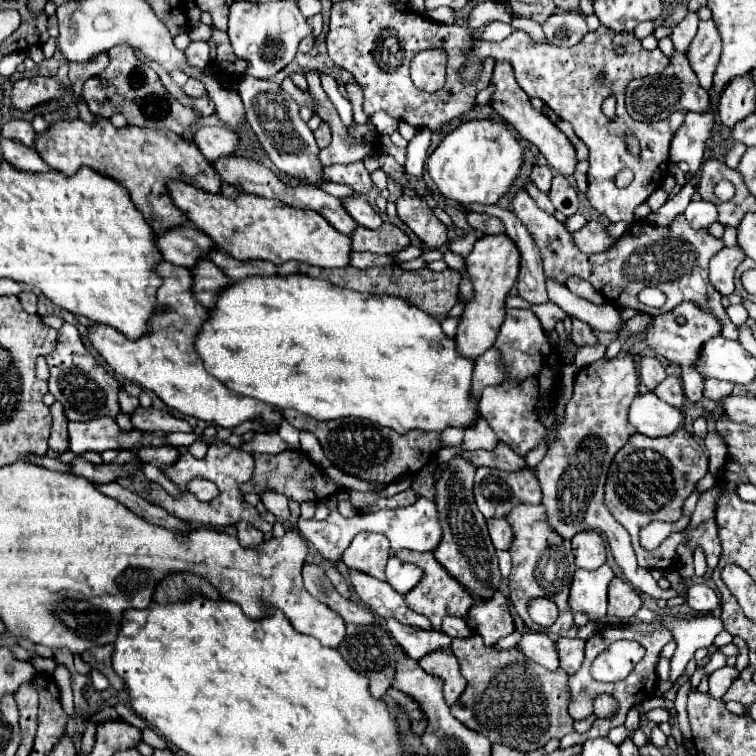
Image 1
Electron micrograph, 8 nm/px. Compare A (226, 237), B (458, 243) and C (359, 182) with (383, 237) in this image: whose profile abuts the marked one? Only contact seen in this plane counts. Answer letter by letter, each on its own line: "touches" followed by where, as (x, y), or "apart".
A: touches (350, 242)
B: apart
C: apart

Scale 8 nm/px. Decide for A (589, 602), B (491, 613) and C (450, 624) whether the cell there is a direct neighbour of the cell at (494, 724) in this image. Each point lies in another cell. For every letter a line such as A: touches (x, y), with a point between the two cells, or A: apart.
A: apart
B: touches (482, 640)
C: touches (462, 637)

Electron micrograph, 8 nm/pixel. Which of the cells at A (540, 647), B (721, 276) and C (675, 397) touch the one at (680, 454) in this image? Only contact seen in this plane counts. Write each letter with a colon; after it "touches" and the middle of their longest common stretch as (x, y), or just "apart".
A: apart
B: apart
C: apart

